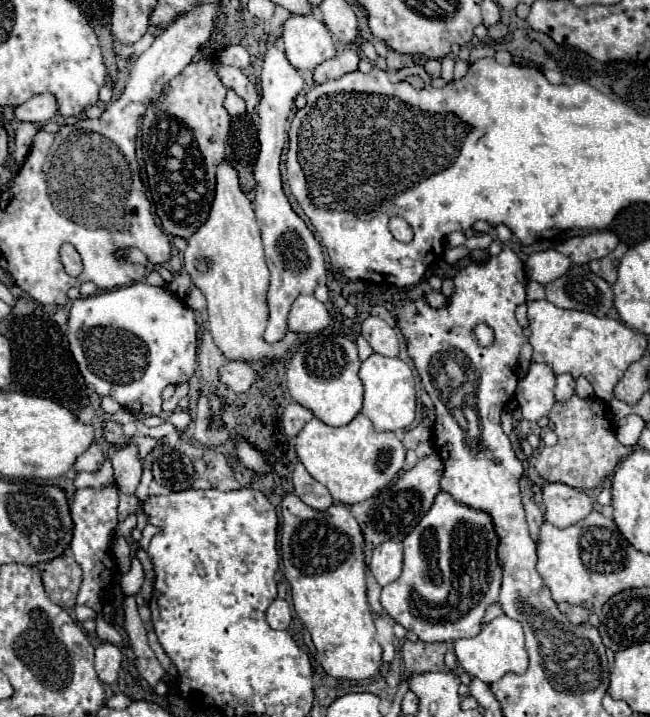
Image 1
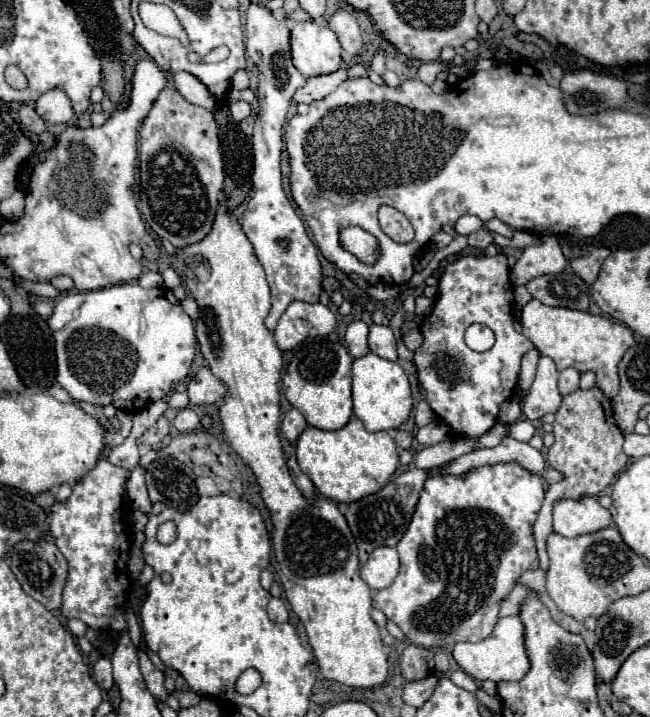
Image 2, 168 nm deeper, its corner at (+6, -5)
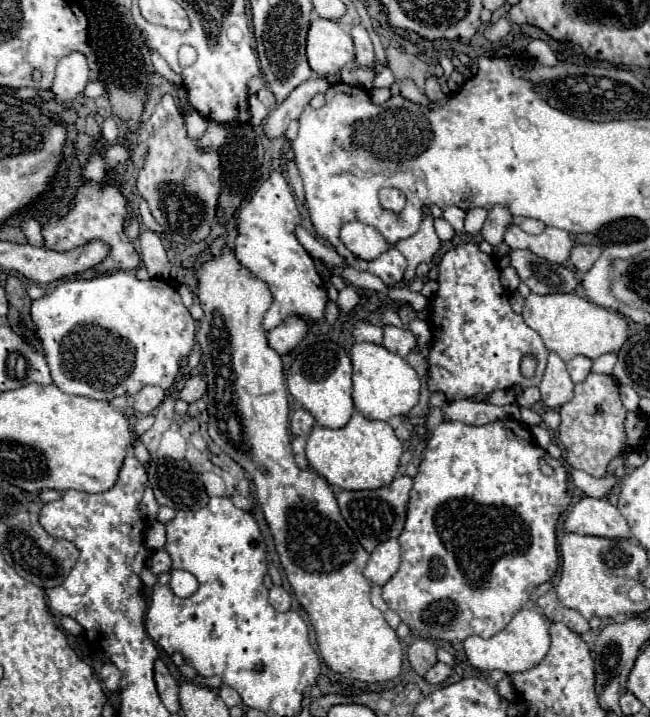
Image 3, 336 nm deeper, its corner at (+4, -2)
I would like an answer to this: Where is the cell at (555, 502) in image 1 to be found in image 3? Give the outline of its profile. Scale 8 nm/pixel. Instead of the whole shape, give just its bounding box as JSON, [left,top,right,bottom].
[566,496,630,538]

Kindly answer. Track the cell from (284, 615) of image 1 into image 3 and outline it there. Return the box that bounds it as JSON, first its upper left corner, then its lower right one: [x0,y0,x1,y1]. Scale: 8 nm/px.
[270,586,291,612]

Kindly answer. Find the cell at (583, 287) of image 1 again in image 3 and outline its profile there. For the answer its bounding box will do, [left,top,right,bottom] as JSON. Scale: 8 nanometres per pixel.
[510,250,578,294]

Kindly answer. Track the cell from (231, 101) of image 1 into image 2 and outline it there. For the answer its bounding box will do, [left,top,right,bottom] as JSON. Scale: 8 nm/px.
[174,71,218,113]

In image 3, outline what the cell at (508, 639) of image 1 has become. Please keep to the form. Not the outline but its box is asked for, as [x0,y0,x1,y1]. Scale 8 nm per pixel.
[464,608,550,674]

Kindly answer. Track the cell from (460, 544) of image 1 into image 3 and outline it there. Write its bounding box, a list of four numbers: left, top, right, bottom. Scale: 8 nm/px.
[382,418,572,642]

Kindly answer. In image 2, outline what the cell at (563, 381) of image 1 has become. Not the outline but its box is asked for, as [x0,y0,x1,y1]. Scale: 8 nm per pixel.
[558,369,580,395]

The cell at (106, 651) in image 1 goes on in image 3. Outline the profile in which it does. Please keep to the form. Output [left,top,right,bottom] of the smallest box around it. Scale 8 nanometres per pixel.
[100,664,120,692]

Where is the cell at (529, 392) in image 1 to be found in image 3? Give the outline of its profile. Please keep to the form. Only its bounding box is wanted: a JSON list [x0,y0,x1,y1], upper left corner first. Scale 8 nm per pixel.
[540,352,574,408]

